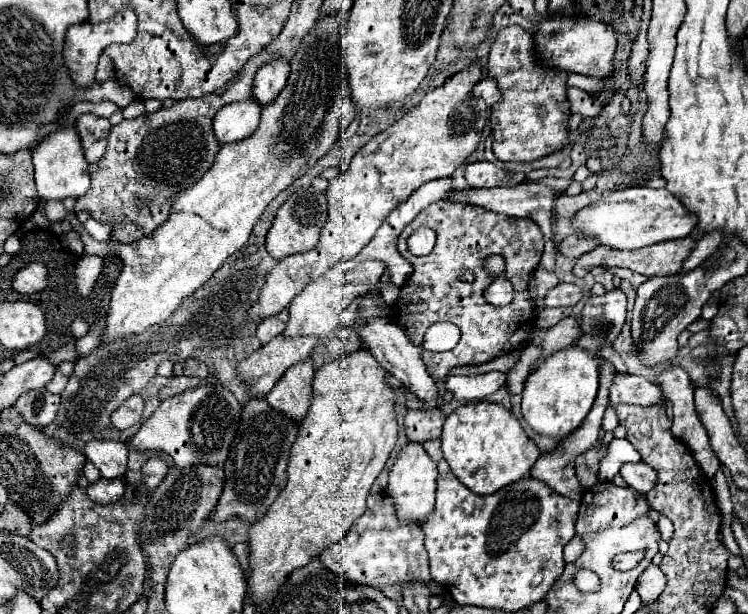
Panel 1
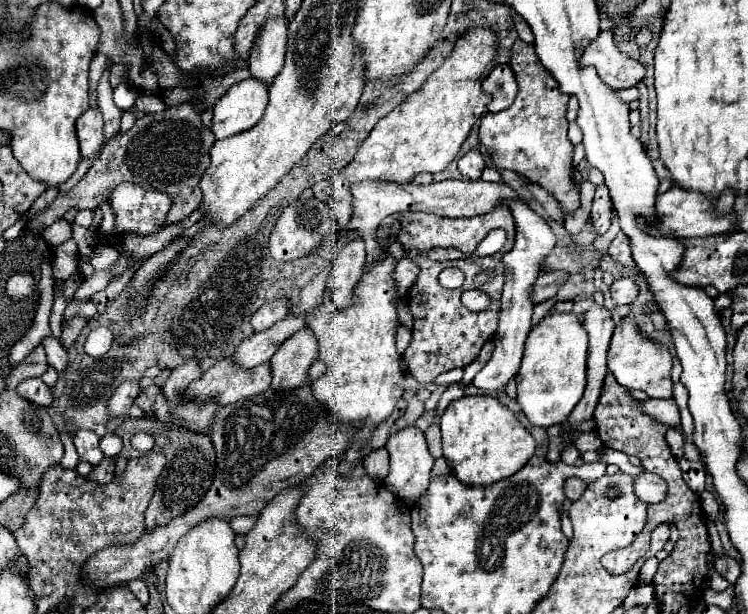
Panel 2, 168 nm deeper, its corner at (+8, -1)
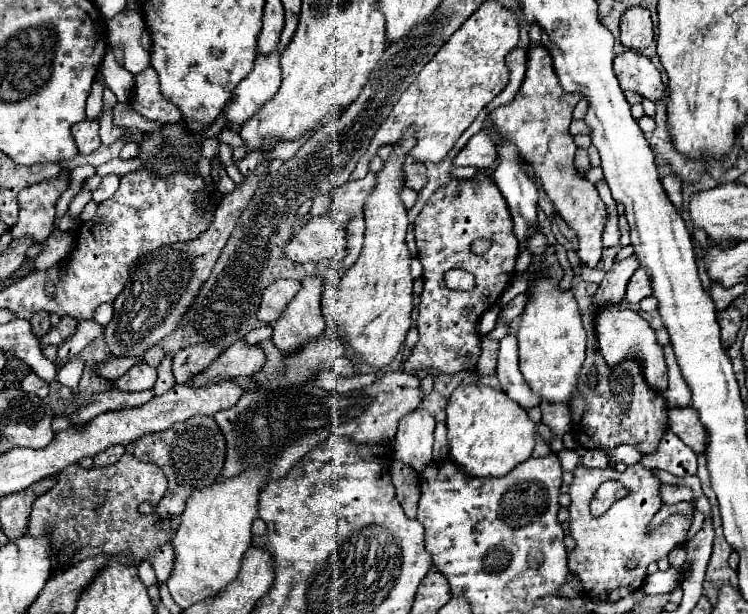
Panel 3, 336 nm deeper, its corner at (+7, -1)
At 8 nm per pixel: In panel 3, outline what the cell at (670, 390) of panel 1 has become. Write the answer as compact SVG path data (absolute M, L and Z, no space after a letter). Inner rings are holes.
M610 305L606 313L598 313L598 351L604 357L608 365L618 365L624 357L638 357L642 361L642 371L652 389L658 389L660 393L666 391L668 387L668 377L666 377L666 363L662 355L662 347L656 343L654 329L644 321L636 311L630 311L628 307Z

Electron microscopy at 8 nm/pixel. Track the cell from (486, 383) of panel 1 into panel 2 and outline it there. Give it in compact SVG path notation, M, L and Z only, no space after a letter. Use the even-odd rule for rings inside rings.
M513 201L509 205L509 209L515 217L517 237L515 237L513 249L509 253L503 253L503 257L501 257L501 261L505 265L505 287L503 287L503 297L501 297L501 321L499 321L499 329L495 335L495 351L493 351L493 357L487 361L487 365L473 379L473 385L487 393L495 393L495 391L503 389L507 385L507 381L511 377L515 377L519 371L523 349L525 349L525 339L531 331L531 315L533 315L533 307L535 307L533 299L531 299L533 285L543 271L543 263L545 263L547 255L555 247L555 233L551 231L551 227L547 225L547 221L543 217L539 217L537 213L533 213L527 207L527 203Z

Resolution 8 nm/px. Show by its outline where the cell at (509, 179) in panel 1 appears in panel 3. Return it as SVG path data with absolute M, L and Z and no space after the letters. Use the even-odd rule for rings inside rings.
M480 131L478 135L474 135L466 143L466 147L454 157L452 163L456 167L472 165L472 167L478 167L478 169L488 169L488 167L492 167L494 159L496 159L496 145L488 137L488 133Z

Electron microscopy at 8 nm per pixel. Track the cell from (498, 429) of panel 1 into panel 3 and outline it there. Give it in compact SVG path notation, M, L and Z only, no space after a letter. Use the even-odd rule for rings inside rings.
M490 385L458 387L448 399L446 413L452 461L472 477L504 477L532 455L534 421L530 421L524 407Z

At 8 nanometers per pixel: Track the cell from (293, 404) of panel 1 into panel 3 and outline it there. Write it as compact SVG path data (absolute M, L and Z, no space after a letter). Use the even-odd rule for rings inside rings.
M310 275L302 279L300 291L282 311L278 321L272 325L274 329L272 339L278 349L290 353L298 349L298 345L304 345L304 341L310 341L312 337L324 333L326 319L320 309L320 299L322 299L322 277Z

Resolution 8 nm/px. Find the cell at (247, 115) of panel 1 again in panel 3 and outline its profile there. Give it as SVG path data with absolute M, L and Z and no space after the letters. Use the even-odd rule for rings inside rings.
M280 53L274 57L258 57L254 69L238 83L226 105L226 121L230 129L240 129L280 87Z

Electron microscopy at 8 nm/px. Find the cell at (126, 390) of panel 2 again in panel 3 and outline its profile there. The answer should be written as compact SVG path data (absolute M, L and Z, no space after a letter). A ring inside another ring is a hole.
M136 363L128 369L120 379L116 379L116 387L122 391L146 391L152 389L156 383L156 369L152 369L148 363Z

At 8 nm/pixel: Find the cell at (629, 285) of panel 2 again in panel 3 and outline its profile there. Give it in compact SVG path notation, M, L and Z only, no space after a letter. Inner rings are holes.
M640 267L632 275L628 289L626 289L626 301L628 303L640 303L642 299L650 297L650 279L646 277L646 271Z

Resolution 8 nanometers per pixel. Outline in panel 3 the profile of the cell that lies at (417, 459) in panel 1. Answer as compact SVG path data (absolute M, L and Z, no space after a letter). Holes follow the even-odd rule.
M414 409L402 417L394 439L394 459L422 471L432 461L434 427L436 419L426 409Z

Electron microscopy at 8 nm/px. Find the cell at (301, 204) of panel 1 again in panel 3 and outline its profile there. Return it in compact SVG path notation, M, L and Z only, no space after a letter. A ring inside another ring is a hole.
M310 217L298 235L284 247L284 253L292 261L316 263L329 259L342 262L346 257L346 229L338 227L330 217Z

